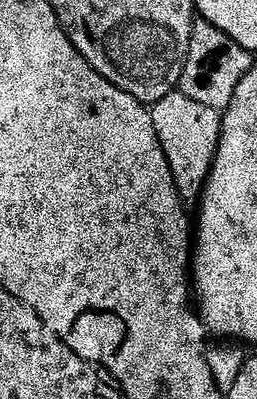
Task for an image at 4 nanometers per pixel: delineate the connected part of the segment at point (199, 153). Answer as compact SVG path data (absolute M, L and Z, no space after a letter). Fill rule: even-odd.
M182 93L154 104L150 108L150 113L155 126L155 135L159 138L175 185L201 185L197 177L204 175L208 179L211 176L211 167L215 164L215 154L219 148L219 132L223 129L222 118L213 109L194 103Z

